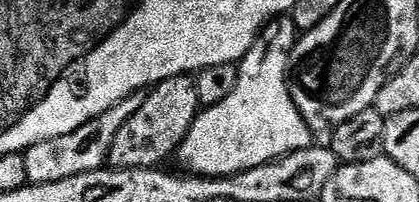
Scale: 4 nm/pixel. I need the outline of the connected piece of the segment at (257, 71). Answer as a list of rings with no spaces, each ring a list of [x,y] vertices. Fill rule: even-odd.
[[[282,16],[265,23],[257,36],[257,42],[245,53],[237,66],[239,80],[235,84],[235,92],[231,92],[231,96],[227,96],[223,104],[204,107],[191,124],[175,155],[176,161],[181,161],[182,171],[198,178],[229,178],[232,174],[259,168],[259,164],[273,162],[276,158],[314,145],[314,131],[303,120],[289,91],[289,58],[297,47],[298,37],[299,31],[292,17]]]

